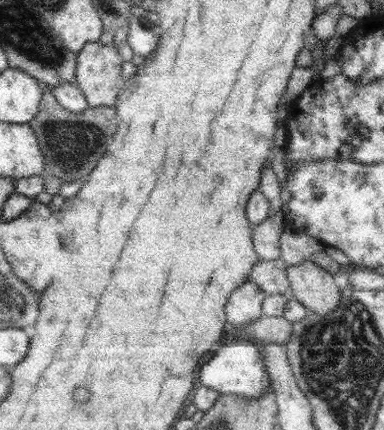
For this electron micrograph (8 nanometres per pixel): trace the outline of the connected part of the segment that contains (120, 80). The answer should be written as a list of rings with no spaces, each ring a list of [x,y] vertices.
[[[88,43],[78,59],[77,85],[84,90],[89,104],[115,107],[127,85],[122,75],[124,59],[116,45]]]

